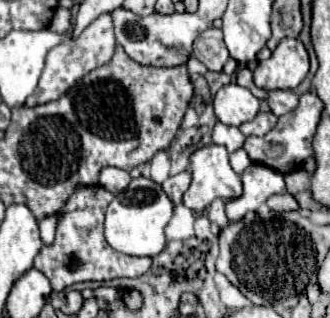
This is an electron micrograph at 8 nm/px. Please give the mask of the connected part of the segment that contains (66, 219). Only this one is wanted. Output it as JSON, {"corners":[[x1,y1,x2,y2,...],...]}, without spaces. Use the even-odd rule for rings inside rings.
{"corners":[[77,186,77,190,69,196,65,206,59,210,59,222,55,230,55,242,51,246,43,246,35,258,35,268,41,270,49,282,53,292,61,292,67,286,83,280,113,280,113,278,137,278,151,268,151,258,137,258,115,252,105,236,103,236,103,220,105,210,113,194,103,186]]}

